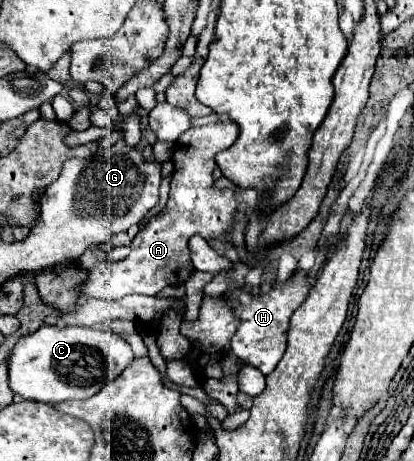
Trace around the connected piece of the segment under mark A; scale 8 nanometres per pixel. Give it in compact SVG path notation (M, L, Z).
M231 119L219 121L213 125L191 127L177 139L177 147L173 153L175 169L171 177L169 201L161 213L157 213L133 239L131 253L123 261L97 261L93 269L89 269L87 285L83 285L83 299L121 299L131 293L141 295L157 295L161 289L169 285L185 283L195 267L191 263L189 239L193 235L201 235L205 239L219 239L233 229L237 199L231 189L215 187L215 155L227 147L231 147L239 137L239 125Z

